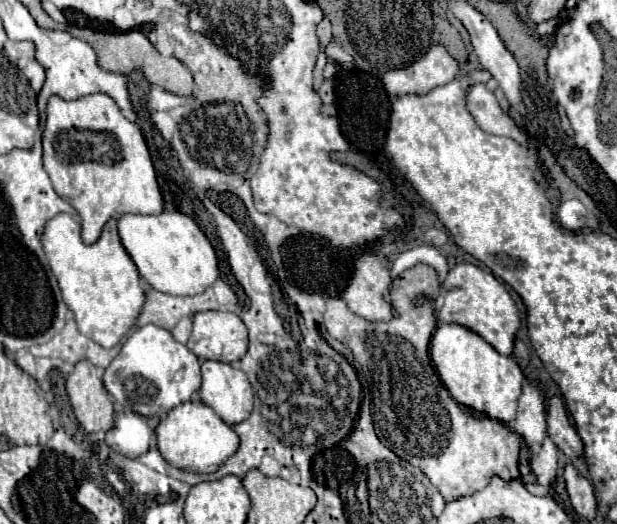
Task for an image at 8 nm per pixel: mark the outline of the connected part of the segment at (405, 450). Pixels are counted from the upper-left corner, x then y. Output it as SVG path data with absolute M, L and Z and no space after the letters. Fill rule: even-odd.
M418 263L398 275L392 283L392 305L398 313L396 319L390 321L368 321L348 309L342 297L326 297L326 311L324 311L324 327L328 333L346 343L354 359L360 363L362 373L368 381L372 393L372 419L376 427L378 439L396 451L396 455L414 467L420 467L428 479L438 487L442 497L458 499L460 495L472 495L474 491L484 489L490 483L492 475L498 475L506 481L518 479L518 457L520 457L520 435L512 433L506 425L496 425L494 419L476 419L476 415L466 413L446 391L442 381L438 379L436 371L432 369L428 357L428 343L436 329L436 309L434 301L440 293L438 273L424 263Z

